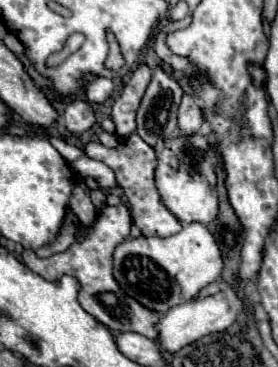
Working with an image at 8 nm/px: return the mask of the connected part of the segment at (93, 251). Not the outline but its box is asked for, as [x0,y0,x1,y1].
[22,203,162,339]

